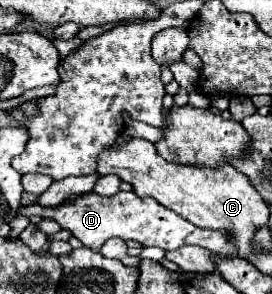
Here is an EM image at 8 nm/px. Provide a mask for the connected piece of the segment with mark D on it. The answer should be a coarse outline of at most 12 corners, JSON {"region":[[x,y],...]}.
{"region":[[85,193],[57,209],[17,215],[55,219],[85,247],[111,237],[175,251],[237,251],[225,231],[203,229],[149,197]]}

